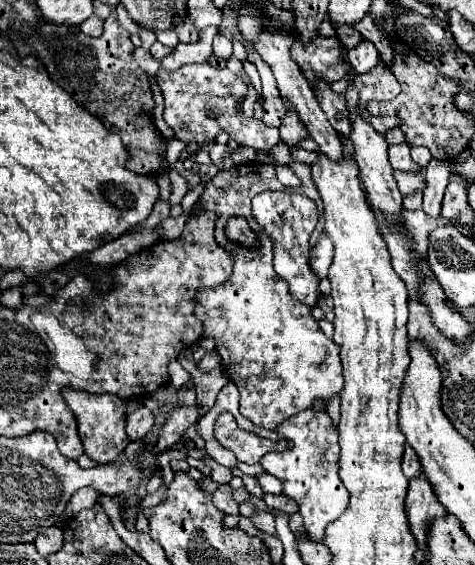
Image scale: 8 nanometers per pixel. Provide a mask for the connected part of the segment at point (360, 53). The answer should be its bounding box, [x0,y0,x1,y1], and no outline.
[347,39,379,73]

